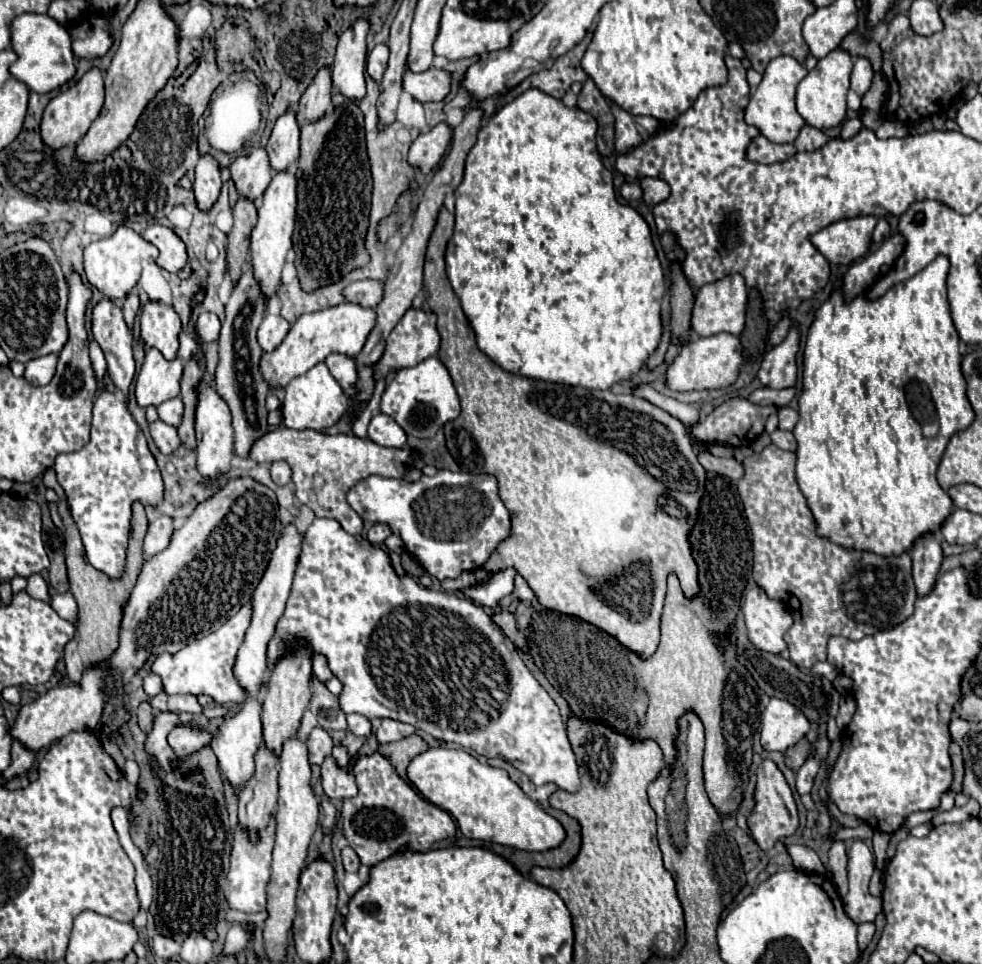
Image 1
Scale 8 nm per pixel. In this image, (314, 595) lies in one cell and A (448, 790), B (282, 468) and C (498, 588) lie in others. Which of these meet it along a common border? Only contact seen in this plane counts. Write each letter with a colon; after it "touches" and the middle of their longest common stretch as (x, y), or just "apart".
A: touches (463, 749)
B: apart
C: touches (470, 600)

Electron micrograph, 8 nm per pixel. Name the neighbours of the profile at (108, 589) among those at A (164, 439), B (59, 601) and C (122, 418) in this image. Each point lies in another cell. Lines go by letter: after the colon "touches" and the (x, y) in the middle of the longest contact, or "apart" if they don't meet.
A: apart
B: touches (76, 605)
C: touches (125, 550)

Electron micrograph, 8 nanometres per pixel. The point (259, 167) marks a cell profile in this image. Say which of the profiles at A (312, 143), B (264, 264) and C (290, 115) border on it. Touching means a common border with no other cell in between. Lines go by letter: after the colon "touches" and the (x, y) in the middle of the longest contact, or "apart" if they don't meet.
A: apart
B: touches (266, 187)
C: touches (269, 158)

